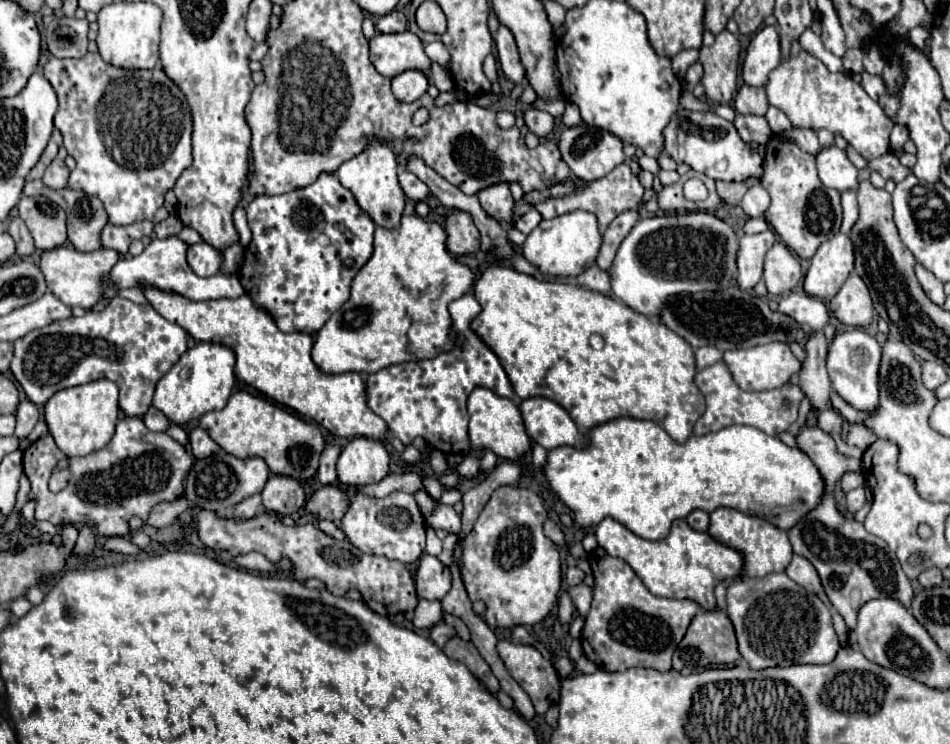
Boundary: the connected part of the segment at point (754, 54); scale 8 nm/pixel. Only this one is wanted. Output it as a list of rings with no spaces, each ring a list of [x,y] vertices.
[[[761,27],[751,39],[745,61],[741,67],[741,77],[751,87],[763,87],[767,83],[767,75],[781,63],[779,55],[779,33],[775,27]]]

